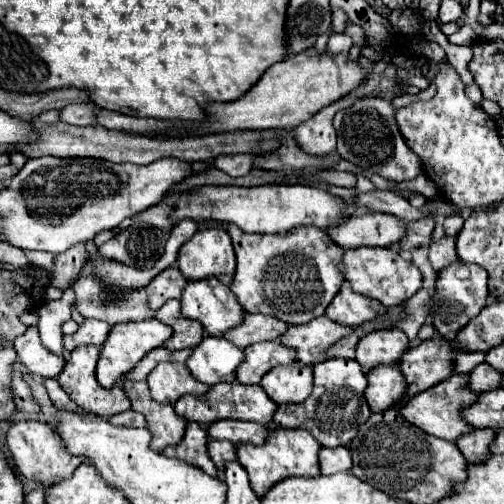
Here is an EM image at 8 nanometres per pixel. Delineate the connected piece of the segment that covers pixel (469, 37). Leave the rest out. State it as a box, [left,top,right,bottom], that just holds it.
[449,26,477,46]

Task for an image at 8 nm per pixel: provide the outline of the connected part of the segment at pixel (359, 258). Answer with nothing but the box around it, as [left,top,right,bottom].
[339,248,421,308]

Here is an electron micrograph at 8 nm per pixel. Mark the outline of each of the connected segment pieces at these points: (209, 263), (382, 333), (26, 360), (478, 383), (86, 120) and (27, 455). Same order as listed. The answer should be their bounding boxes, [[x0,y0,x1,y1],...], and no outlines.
[[179,228,235,280],[357,328,407,368],[15,326,65,378],[469,362,501,394],[59,104,93,126],[7,420,79,486]]

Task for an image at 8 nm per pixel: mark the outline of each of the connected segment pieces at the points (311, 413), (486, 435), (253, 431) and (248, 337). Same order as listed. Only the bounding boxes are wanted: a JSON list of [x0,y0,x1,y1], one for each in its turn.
[[273,358,371,448],[455,428,495,462],[207,420,269,444],[223,314,287,348]]

